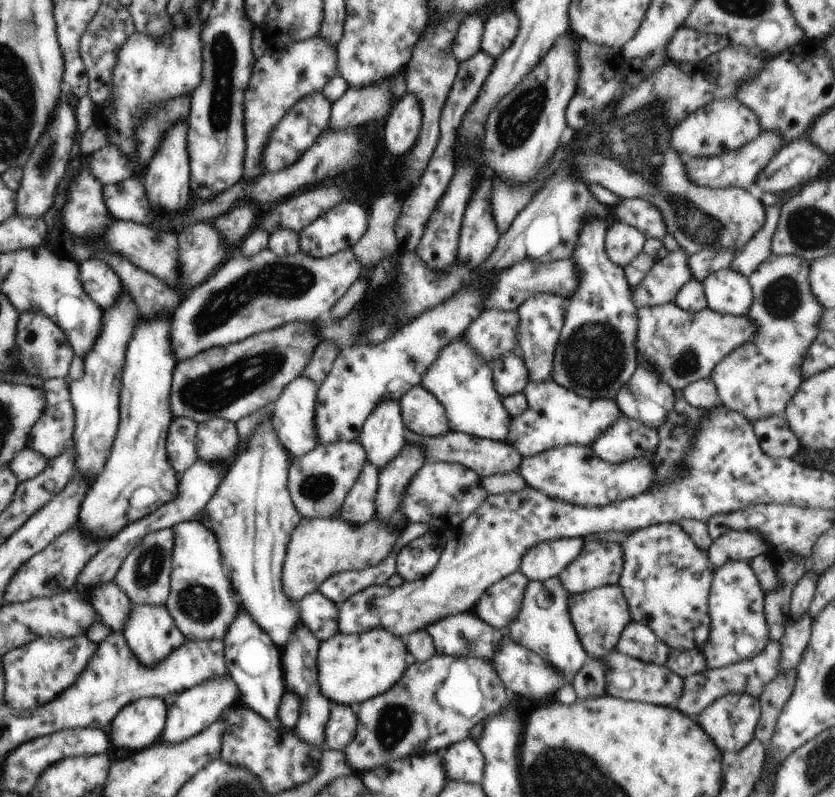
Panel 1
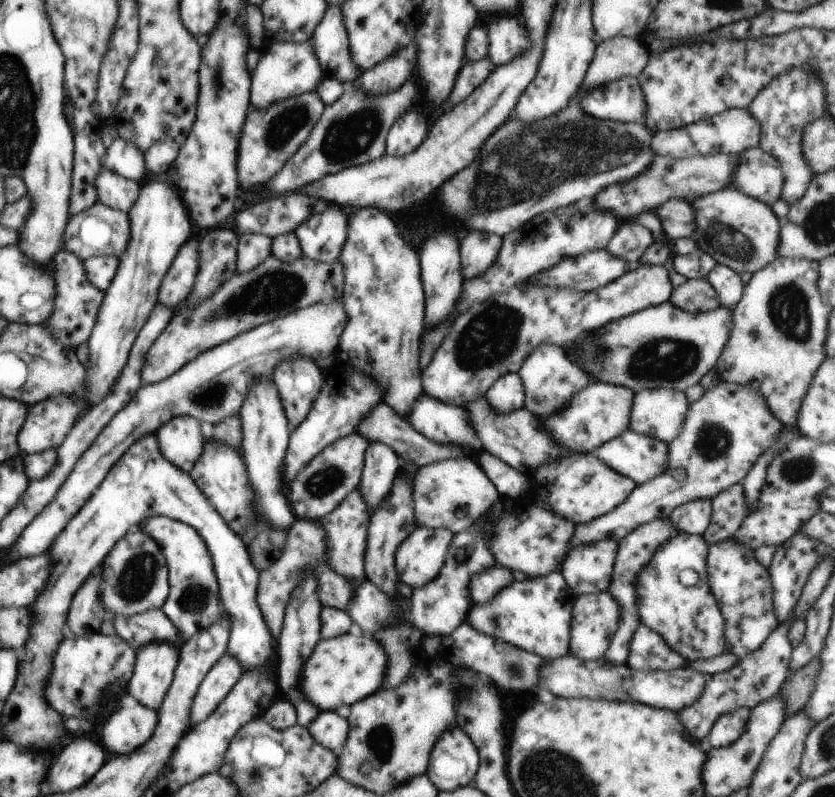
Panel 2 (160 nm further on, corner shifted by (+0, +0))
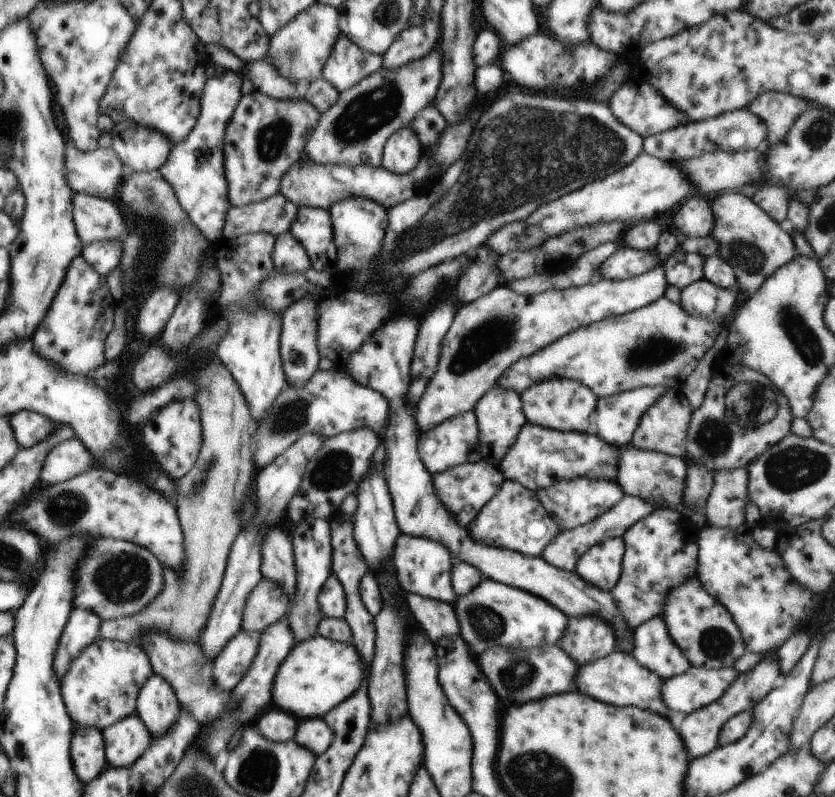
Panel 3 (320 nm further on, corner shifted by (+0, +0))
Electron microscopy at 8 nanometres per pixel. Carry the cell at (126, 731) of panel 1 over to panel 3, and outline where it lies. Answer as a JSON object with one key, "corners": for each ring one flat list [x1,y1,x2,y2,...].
{"corners":[[137,714,123,718,120,724,106,728,104,742,108,764,116,768,130,768,148,750,152,738]]}

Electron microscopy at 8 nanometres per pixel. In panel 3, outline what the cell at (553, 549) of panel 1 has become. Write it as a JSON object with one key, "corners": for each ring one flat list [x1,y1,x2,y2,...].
{"corners":[[510,479,504,480,498,492,481,508,468,528,476,540,533,557,538,556,560,532,558,525,542,506,538,495,518,481]]}

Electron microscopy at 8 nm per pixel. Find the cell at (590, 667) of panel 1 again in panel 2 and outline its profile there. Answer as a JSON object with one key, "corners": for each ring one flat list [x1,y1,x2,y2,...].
{"corners":[[656,518,652,522,641,524,636,530,629,532,618,542,613,573,609,587,606,590,606,592,610,593,610,596,614,597,615,602,618,603,621,610,618,628,604,656,613,665,627,662,631,638,634,636,634,631,642,625,637,605,637,575,652,560,653,554,660,544,668,542,678,533,680,532,677,526,673,522,670,522,670,518]]}

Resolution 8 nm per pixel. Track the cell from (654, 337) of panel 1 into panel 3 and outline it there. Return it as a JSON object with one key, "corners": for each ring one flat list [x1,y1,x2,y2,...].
{"corners":[[664,296,642,308,606,317,556,339,534,356,510,366,496,387,522,394,542,380,570,378,586,385,598,399,635,388,676,387,694,372,722,328,717,321,688,314,680,304]]}

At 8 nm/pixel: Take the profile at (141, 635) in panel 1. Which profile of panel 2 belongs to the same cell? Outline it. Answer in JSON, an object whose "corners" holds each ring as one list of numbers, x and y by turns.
{"corners":[[150,643,136,650,130,693,140,704,158,710,172,684,179,650,170,643]]}

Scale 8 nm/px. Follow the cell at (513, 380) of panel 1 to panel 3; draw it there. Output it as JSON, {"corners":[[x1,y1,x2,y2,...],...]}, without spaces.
{"corners":[[506,390,486,392,478,400,474,414,478,416,484,457,494,462,509,450,526,424,520,396]]}

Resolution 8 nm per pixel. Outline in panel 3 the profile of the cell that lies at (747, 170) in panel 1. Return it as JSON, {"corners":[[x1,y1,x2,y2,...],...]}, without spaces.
{"corners":[[640,154,634,162,620,168,618,172,596,180,578,192,570,192,564,198,558,198,550,204,542,204,534,214,530,214,524,220,506,224,494,236,486,240,486,246,492,252,506,254,508,250,514,250,514,246,532,248,534,244,542,244,548,236,558,236,575,228,595,225,610,221,639,222,648,221,656,214,664,214,664,210,674,210,682,200,695,190,688,184,686,176,678,170,674,162,658,160,648,154]]}

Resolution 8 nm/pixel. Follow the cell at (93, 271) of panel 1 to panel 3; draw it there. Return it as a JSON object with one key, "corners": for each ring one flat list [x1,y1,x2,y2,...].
{"corners":[[118,238,113,241,104,240,86,245,81,255,89,265,106,278,112,269,121,264,123,240]]}

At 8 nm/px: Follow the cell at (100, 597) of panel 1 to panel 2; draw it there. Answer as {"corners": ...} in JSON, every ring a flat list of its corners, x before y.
{"corners":[[150,609,132,616,112,615,116,634,122,637,134,650,150,643,170,643,176,649,186,638,176,630,174,623,162,609]]}

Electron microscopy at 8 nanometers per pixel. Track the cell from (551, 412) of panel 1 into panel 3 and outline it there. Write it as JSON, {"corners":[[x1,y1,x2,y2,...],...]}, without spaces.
{"corners":[[668,386,642,387,631,391,621,392,618,395,597,399,597,407,592,414,592,434,597,434,602,440,615,447,626,447,632,440,637,426,644,414,669,390]]}

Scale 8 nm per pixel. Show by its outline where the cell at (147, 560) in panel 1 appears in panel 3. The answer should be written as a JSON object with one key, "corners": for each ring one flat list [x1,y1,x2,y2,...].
{"corners":[[95,538,76,566,73,608,92,611,102,621,130,616,159,595,163,580,163,566,150,549,133,542]]}

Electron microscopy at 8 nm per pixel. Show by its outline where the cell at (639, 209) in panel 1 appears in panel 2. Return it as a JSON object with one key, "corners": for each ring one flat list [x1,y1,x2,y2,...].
{"corners":[[670,200,670,204,653,212,660,216,663,234,671,243,692,236,696,230,694,208,688,200]]}

